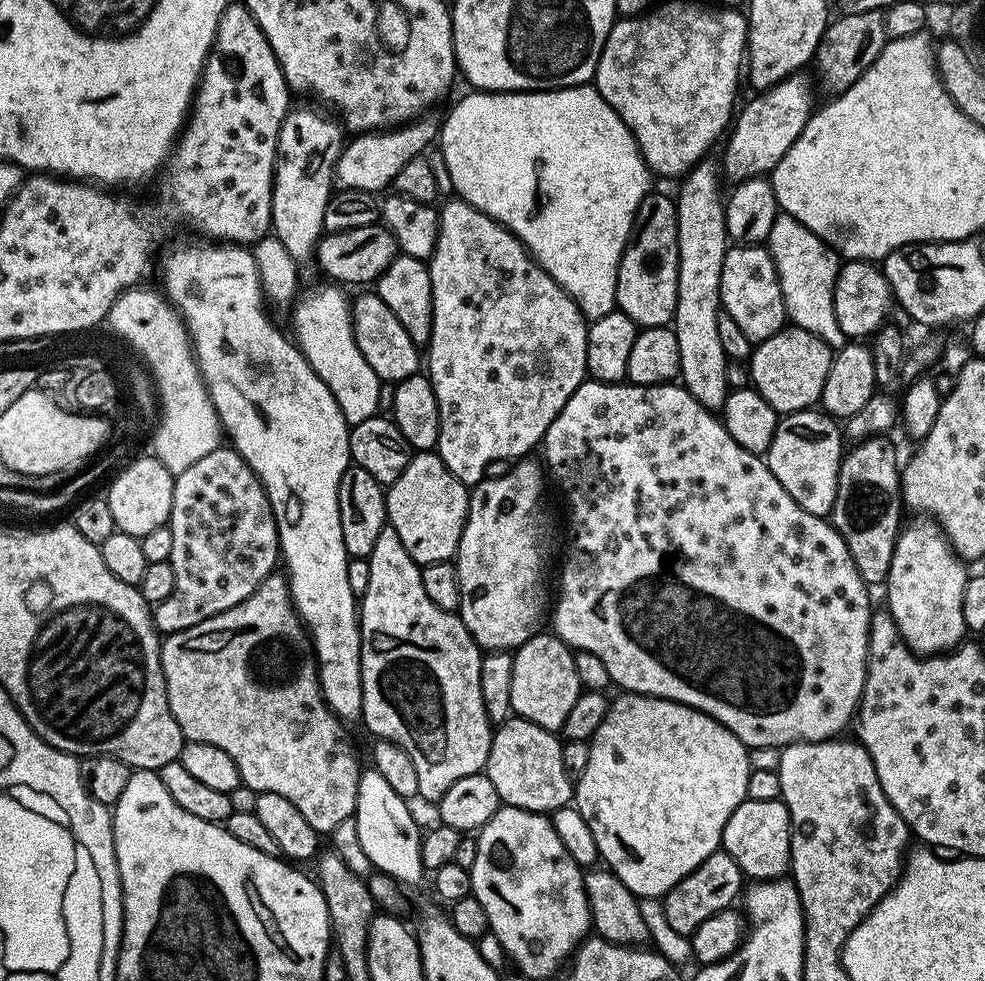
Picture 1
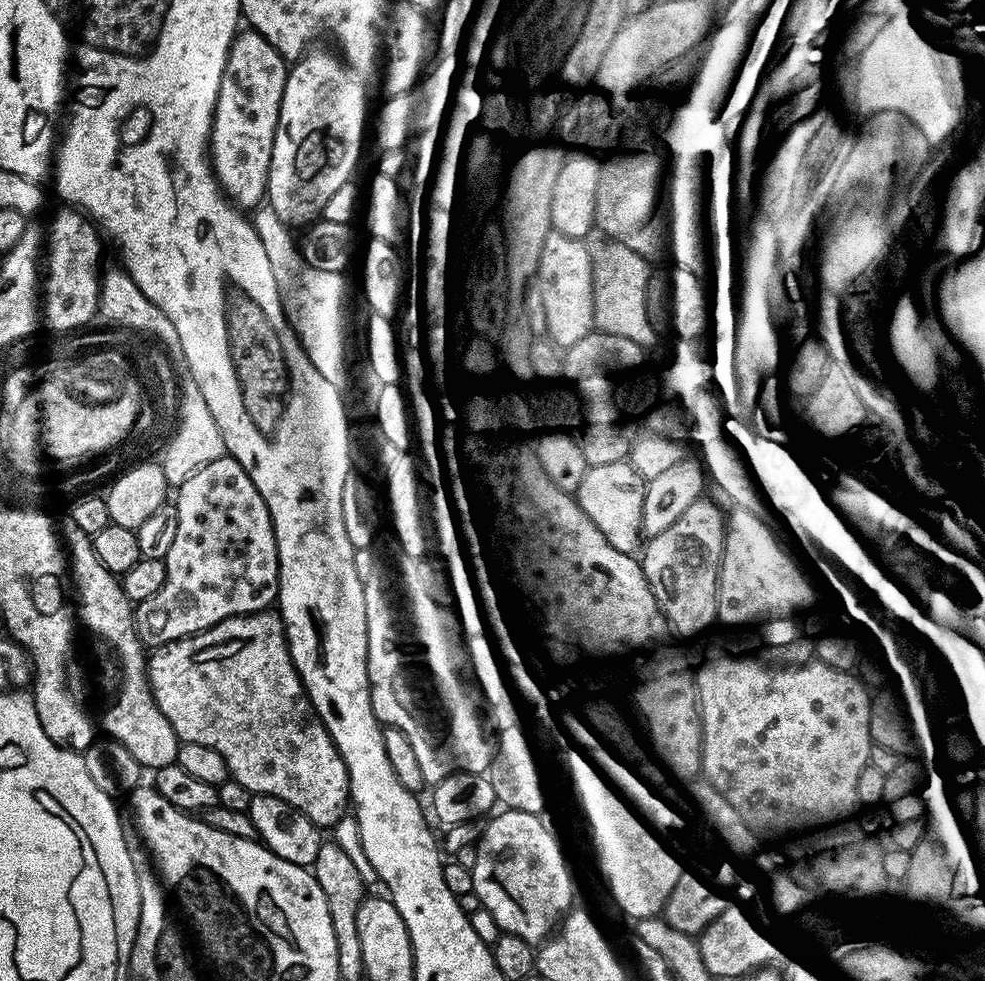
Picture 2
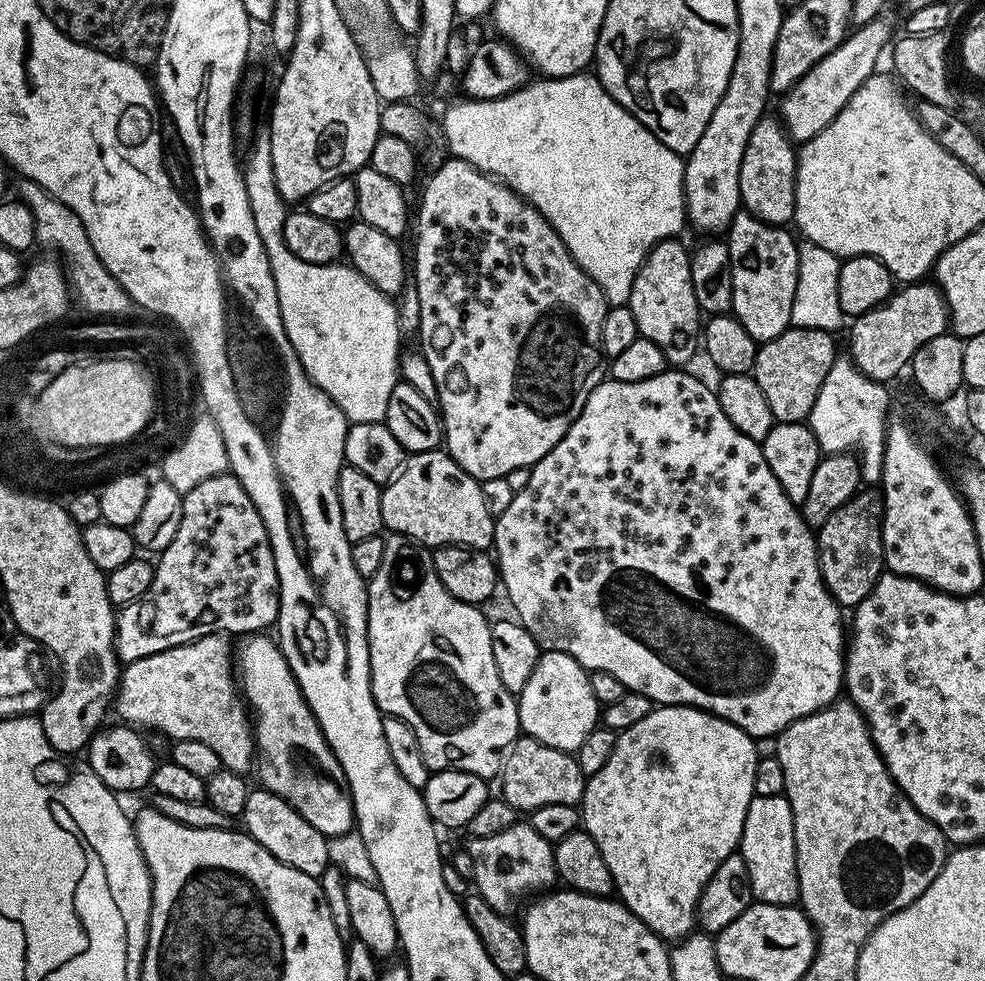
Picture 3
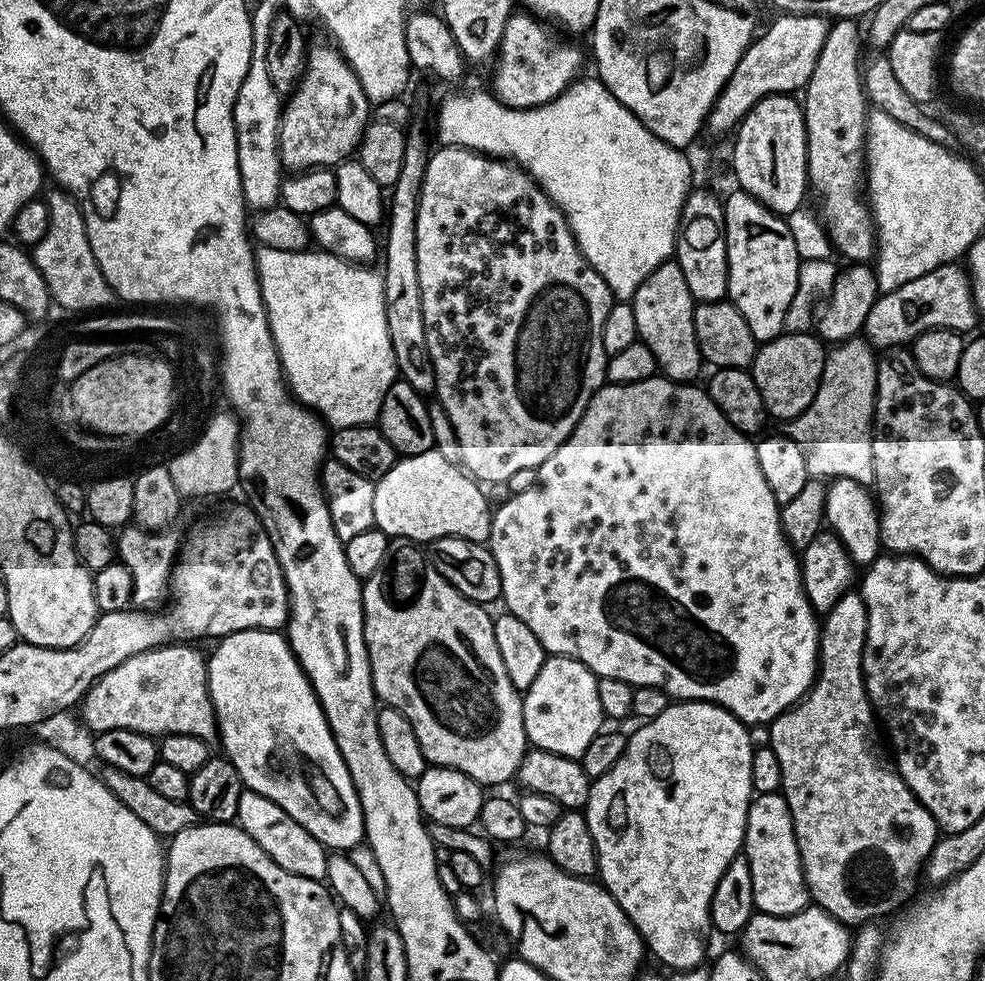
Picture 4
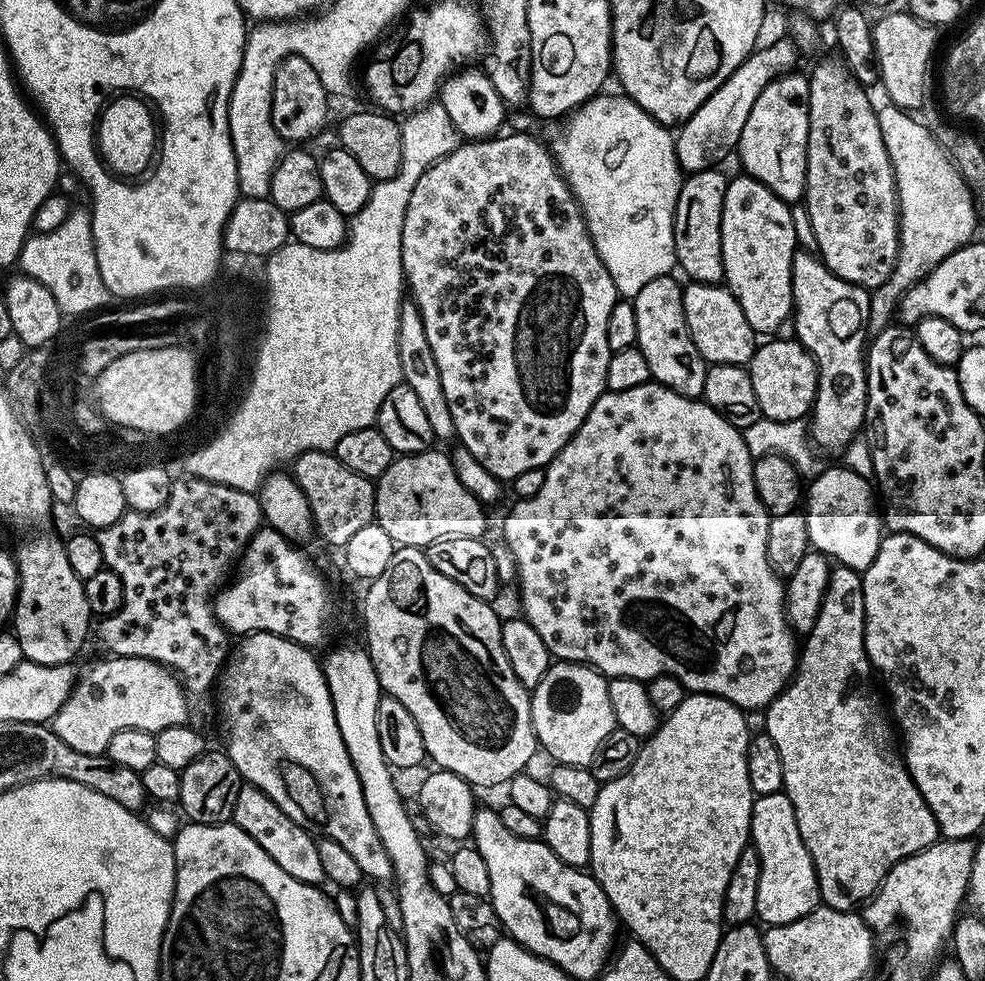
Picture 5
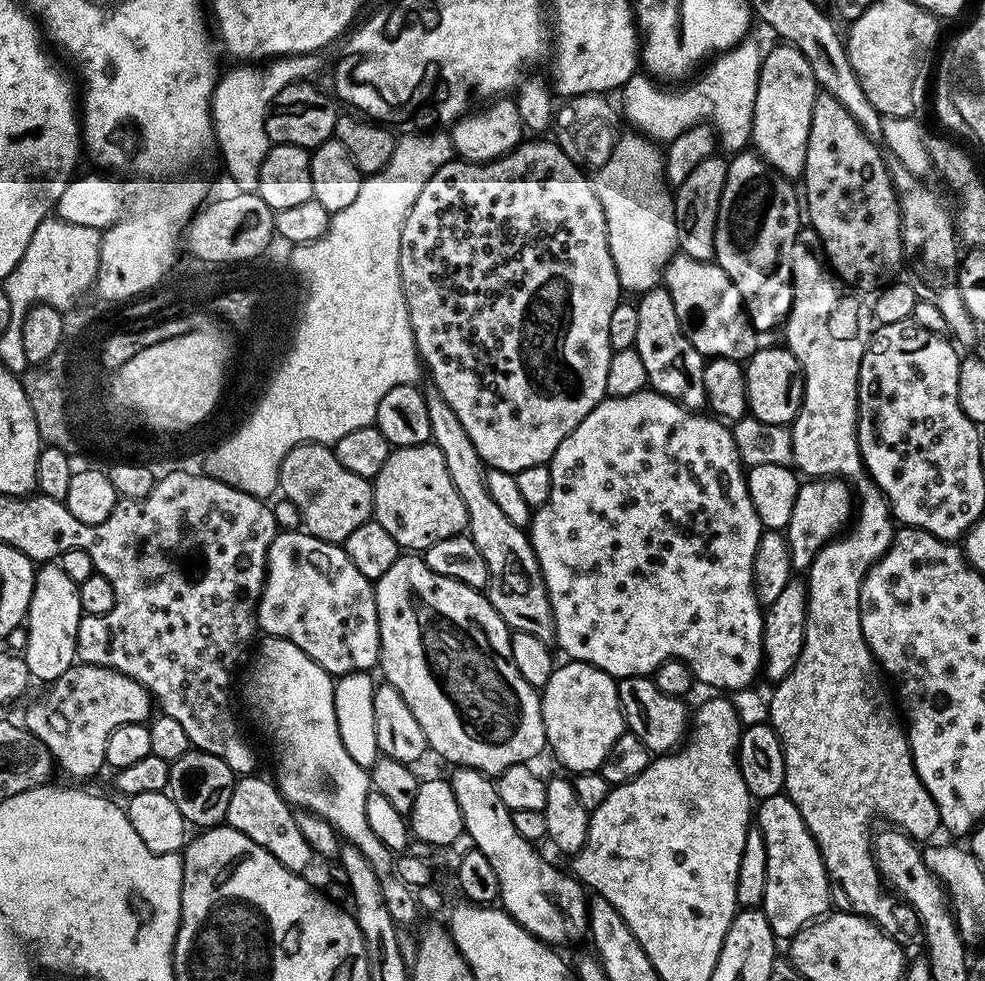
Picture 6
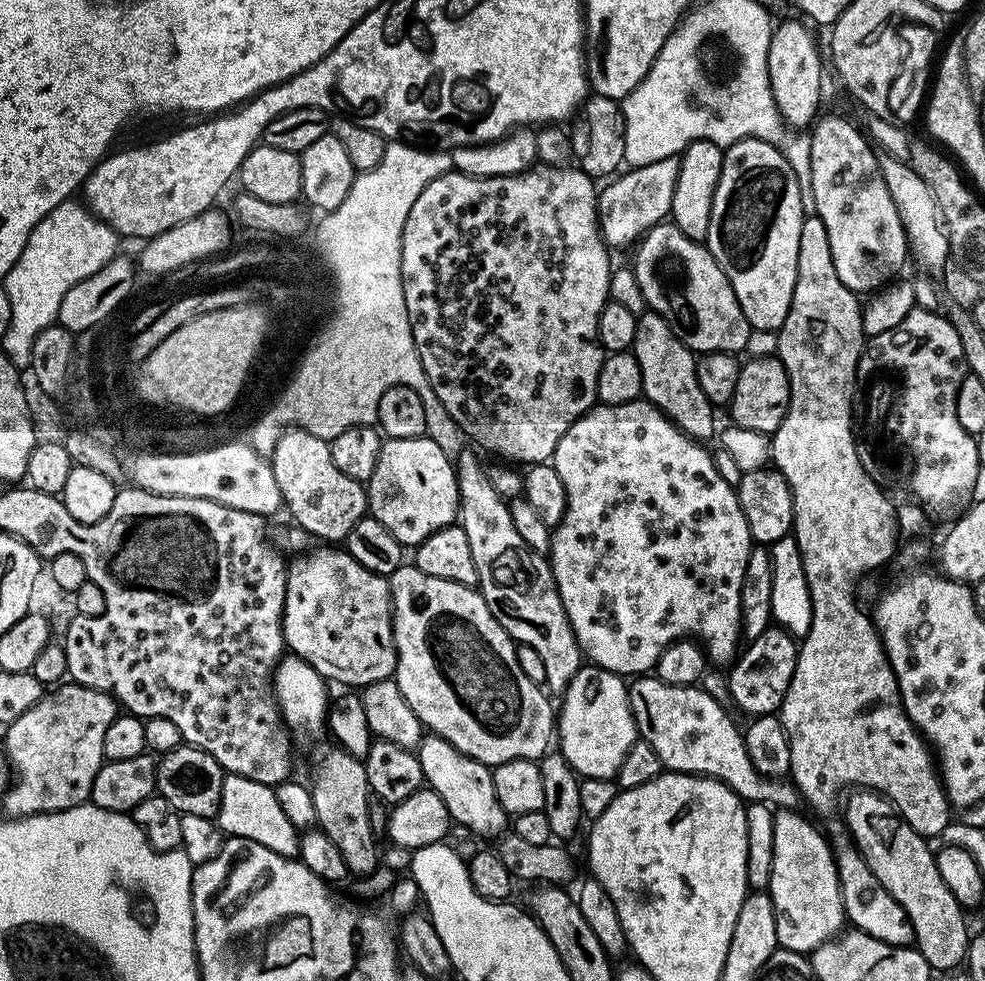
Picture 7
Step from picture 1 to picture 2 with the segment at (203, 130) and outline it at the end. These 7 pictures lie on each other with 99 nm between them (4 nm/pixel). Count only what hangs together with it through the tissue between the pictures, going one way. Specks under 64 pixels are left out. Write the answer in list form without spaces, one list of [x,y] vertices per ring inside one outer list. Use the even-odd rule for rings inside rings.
[[[255,30],[247,31],[237,31],[228,51],[210,137],[210,163],[220,190],[241,210],[255,209],[265,199],[274,134],[288,77],[286,61],[275,46]]]

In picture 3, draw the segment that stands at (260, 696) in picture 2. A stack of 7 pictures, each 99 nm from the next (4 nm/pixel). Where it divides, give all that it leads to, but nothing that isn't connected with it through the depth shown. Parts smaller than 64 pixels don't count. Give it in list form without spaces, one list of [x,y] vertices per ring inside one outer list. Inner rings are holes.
[[[224,634],[214,636],[203,636],[189,644],[174,646],[170,650],[162,650],[158,654],[150,654],[146,658],[138,658],[132,664],[124,664],[121,674],[120,683],[114,693],[114,712],[116,712],[121,721],[129,726],[139,726],[141,729],[153,728],[156,732],[161,732],[164,736],[169,736],[169,741],[193,740],[194,742],[203,742],[205,746],[210,746],[214,754],[218,754],[221,765],[229,768],[232,772],[241,774],[247,773],[247,768],[254,764],[254,728],[250,723],[250,712],[238,691],[238,680],[234,675],[234,644],[231,644],[229,637]]]

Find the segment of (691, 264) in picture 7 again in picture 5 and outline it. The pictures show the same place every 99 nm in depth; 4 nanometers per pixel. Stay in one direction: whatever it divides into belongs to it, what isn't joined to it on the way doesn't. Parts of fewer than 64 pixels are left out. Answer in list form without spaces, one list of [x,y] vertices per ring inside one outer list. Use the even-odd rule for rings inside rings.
[[[688,282],[683,285],[683,289],[682,306],[686,314],[686,326],[690,330],[690,338],[694,338],[694,346],[698,346],[705,362],[709,365],[747,365],[756,353],[758,336],[752,331],[750,322],[746,322],[746,314],[742,314],[742,306],[738,306],[732,291],[723,283]]]

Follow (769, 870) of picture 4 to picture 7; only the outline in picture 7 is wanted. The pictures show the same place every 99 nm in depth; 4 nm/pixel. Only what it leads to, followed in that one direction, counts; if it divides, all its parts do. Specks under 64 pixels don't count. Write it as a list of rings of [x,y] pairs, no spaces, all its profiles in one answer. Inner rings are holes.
[[[780,810],[774,815],[774,866],[770,874],[770,882],[766,889],[769,896],[772,898],[772,905],[776,911],[776,942],[779,947],[789,948],[791,952],[802,952],[810,954],[818,946],[822,946],[834,936],[839,936],[846,924],[844,914],[844,903],[842,902],[842,890],[838,882],[838,870],[836,869],[836,858],[832,855],[832,845],[826,839],[825,833],[820,832],[807,820],[804,816],[799,816],[801,813],[796,810]]]

